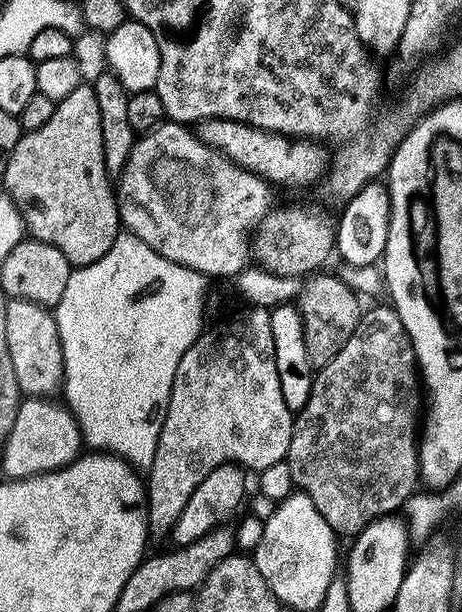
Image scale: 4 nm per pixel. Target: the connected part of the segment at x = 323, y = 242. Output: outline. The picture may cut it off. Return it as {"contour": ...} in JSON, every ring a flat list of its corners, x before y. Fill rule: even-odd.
{"contour":[[283,206,280,210,268,209,267,213,260,217,254,227,255,239,251,242,251,250,255,253,258,269,268,270,271,274,285,276,286,278,304,279,322,271,327,262,327,257,335,250,336,221,327,214,318,214,315,210,306,210,303,206]]}

